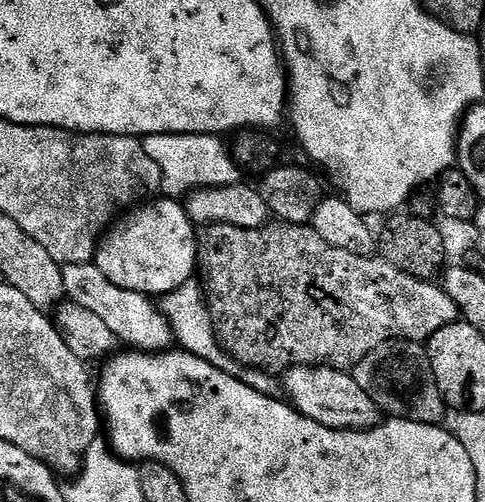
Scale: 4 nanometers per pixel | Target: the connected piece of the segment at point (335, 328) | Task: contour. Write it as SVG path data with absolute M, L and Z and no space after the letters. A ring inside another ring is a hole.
M269 222L262 228L239 228L225 224L209 224L198 236L198 264L204 268L202 283L204 295L208 302L208 313L212 315L212 325L222 347L247 368L260 368L264 372L283 374L290 368L339 368L352 370L363 365L364 359L378 346L387 340L411 340L426 342L442 326L457 323L458 313L456 304L450 294L444 292L439 283L420 280L417 276L408 276L400 268L395 268L387 259L369 258L350 254L350 250L342 250L338 246L330 246L318 235L316 229L307 224L286 224L283 222Z

